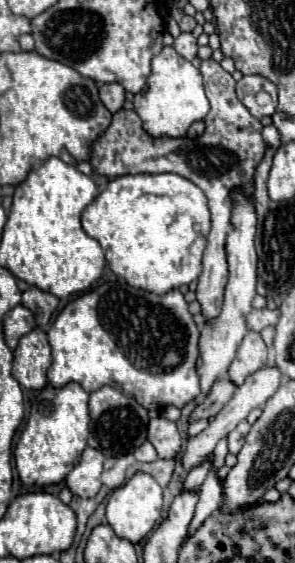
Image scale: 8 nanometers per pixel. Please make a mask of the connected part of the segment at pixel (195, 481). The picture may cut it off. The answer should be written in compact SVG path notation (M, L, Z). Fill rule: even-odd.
M208 458L208 462L204 462L202 466L198 466L198 468L194 468L194 470L188 472L188 476L186 476L186 480L184 480L184 488L188 488L188 490L200 490L202 482L206 480L208 470L210 470L210 458Z

